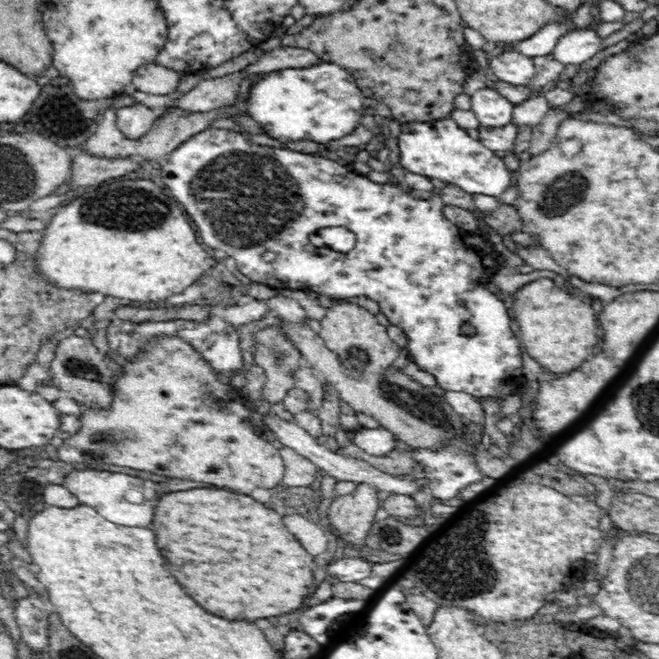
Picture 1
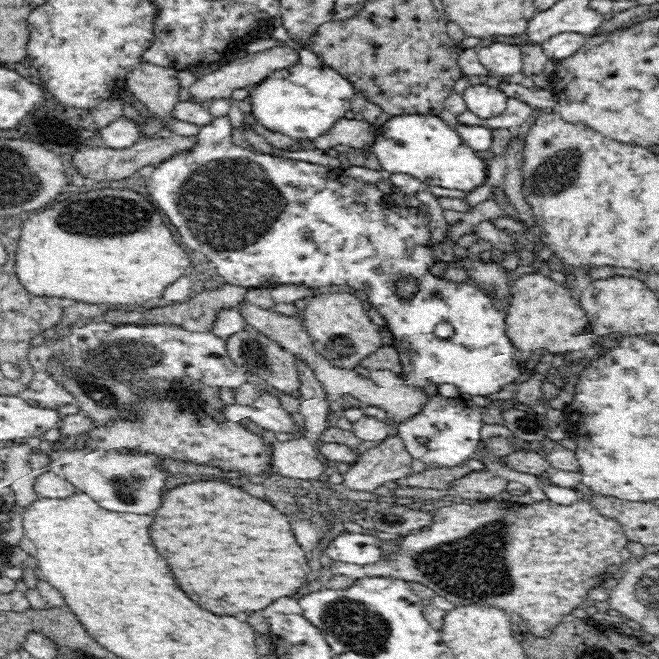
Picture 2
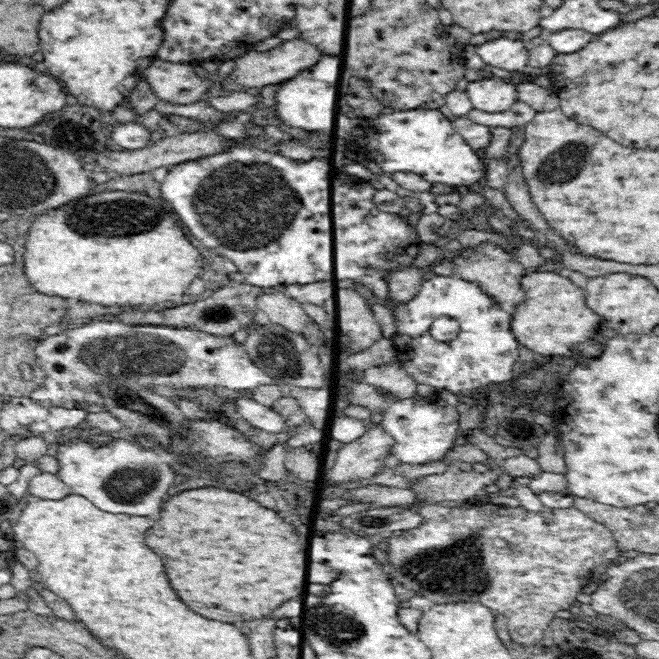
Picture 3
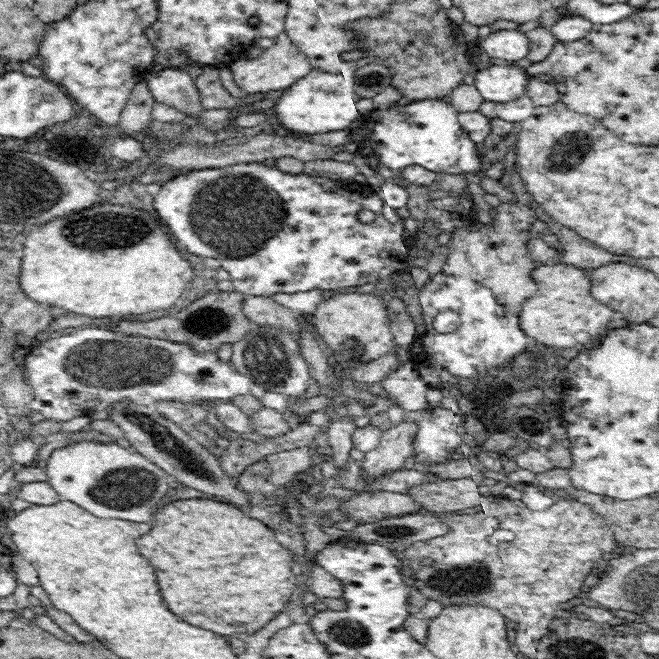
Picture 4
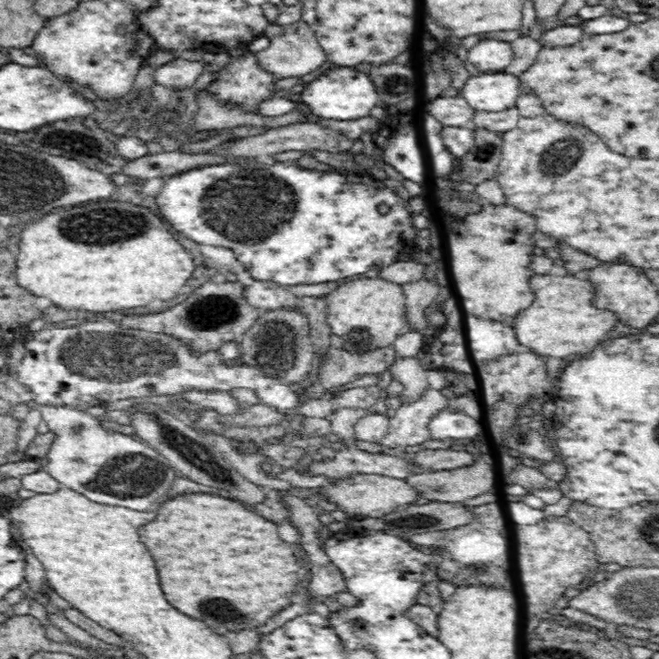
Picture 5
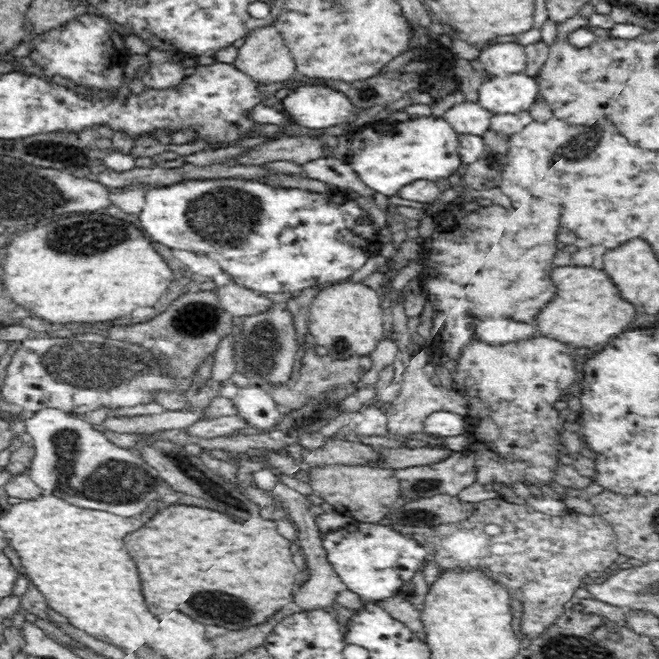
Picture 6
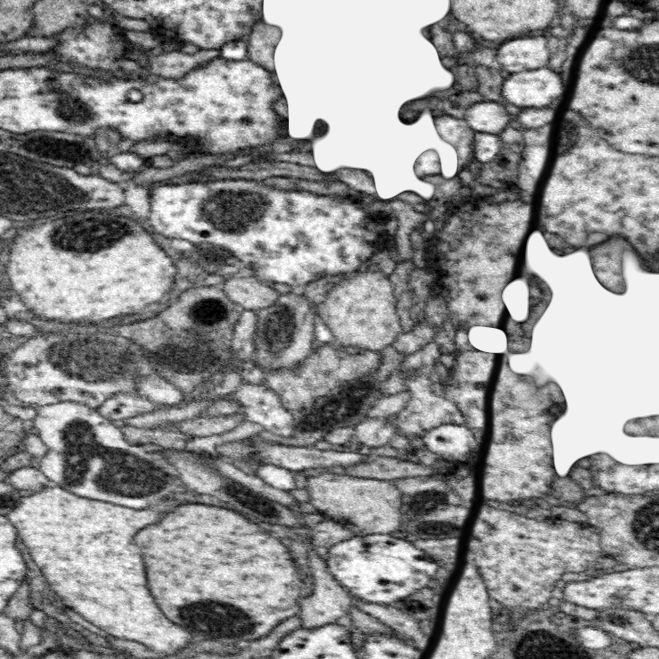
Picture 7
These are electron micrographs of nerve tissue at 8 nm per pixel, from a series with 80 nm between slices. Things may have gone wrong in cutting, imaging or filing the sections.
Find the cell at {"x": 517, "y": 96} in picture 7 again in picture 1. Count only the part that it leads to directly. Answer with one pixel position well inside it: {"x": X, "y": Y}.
{"x": 493, "y": 110}

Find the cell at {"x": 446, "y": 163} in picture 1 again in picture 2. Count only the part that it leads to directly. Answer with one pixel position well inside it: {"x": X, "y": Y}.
{"x": 426, "y": 147}

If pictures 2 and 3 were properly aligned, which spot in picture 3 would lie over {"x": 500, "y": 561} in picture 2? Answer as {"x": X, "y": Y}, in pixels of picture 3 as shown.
{"x": 483, "y": 563}

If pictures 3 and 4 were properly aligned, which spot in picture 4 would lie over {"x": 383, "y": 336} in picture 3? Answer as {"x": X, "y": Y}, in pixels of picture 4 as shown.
{"x": 396, "y": 346}

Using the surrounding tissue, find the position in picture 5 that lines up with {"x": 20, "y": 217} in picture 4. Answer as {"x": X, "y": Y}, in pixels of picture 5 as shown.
{"x": 19, "y": 208}

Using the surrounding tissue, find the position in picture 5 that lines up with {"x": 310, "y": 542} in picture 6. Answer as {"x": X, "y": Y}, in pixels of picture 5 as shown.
{"x": 312, "y": 548}

